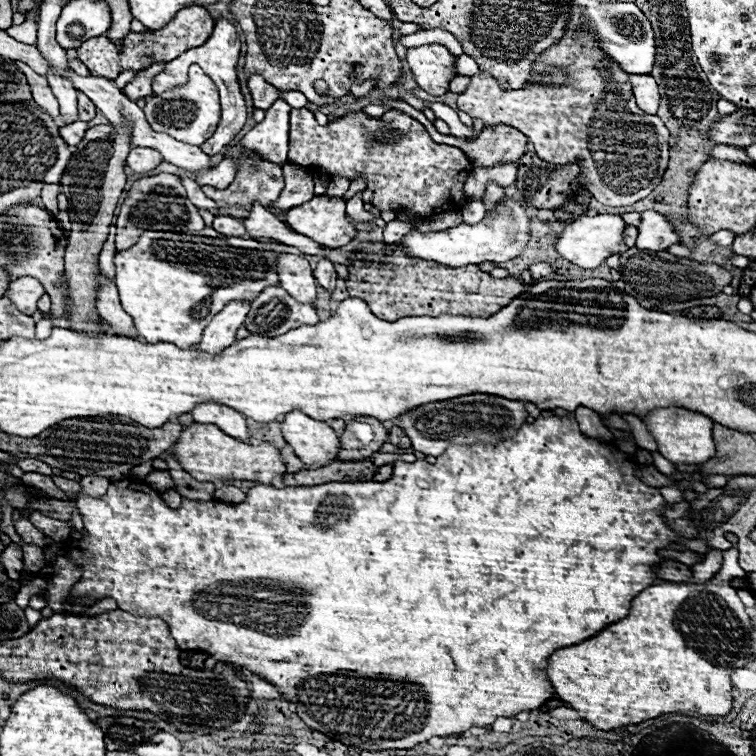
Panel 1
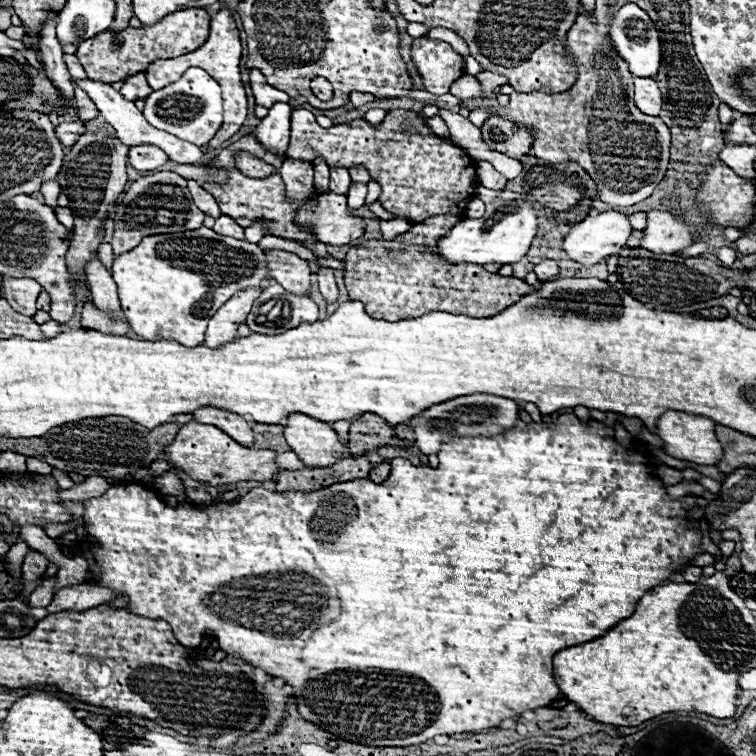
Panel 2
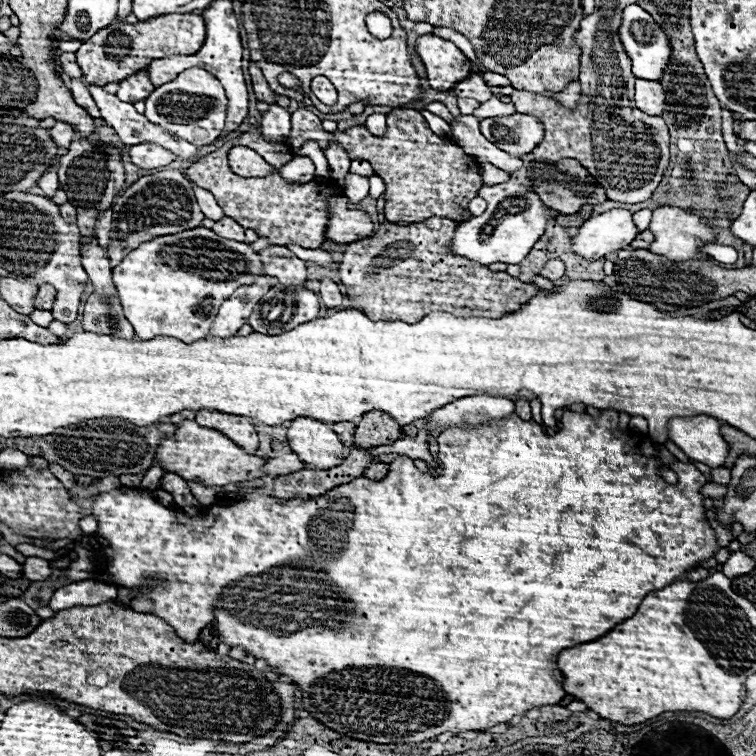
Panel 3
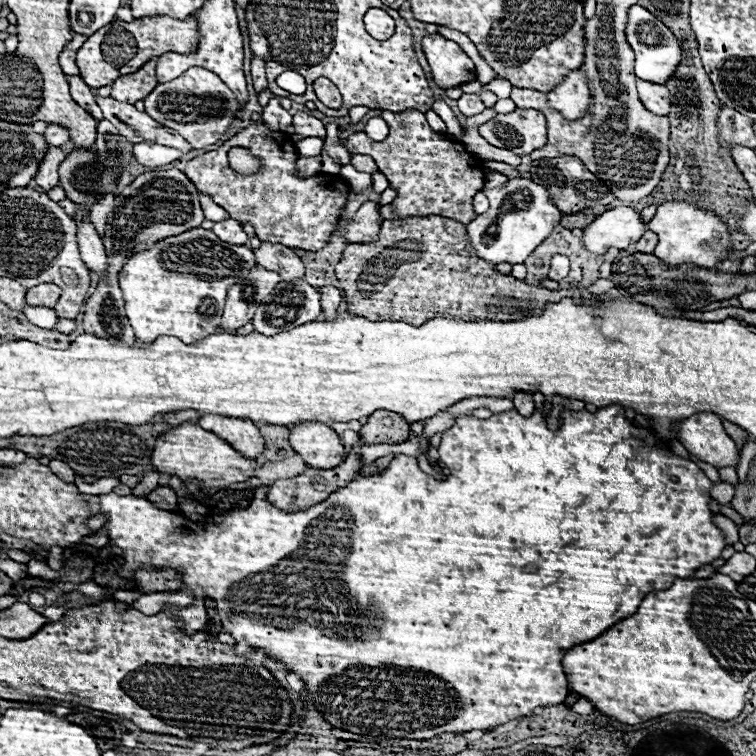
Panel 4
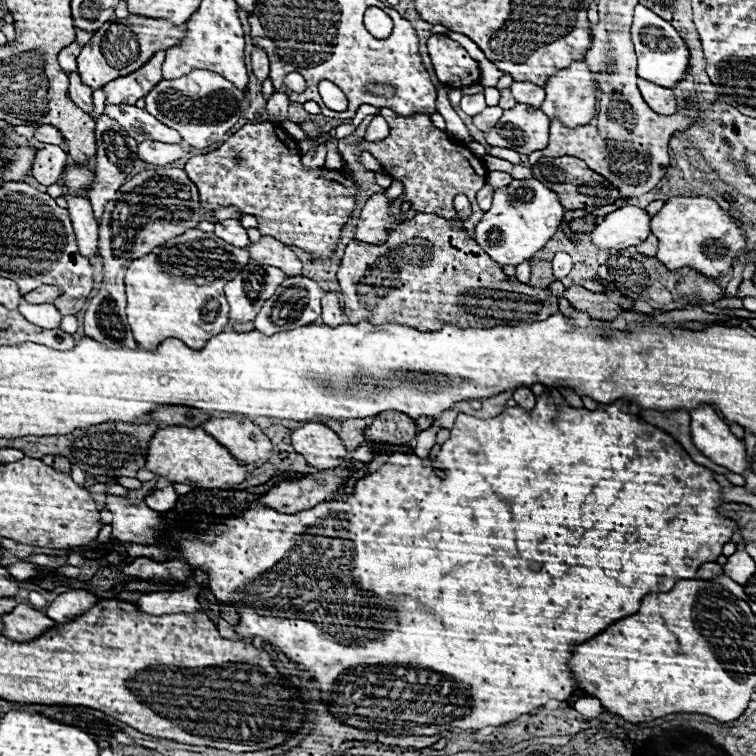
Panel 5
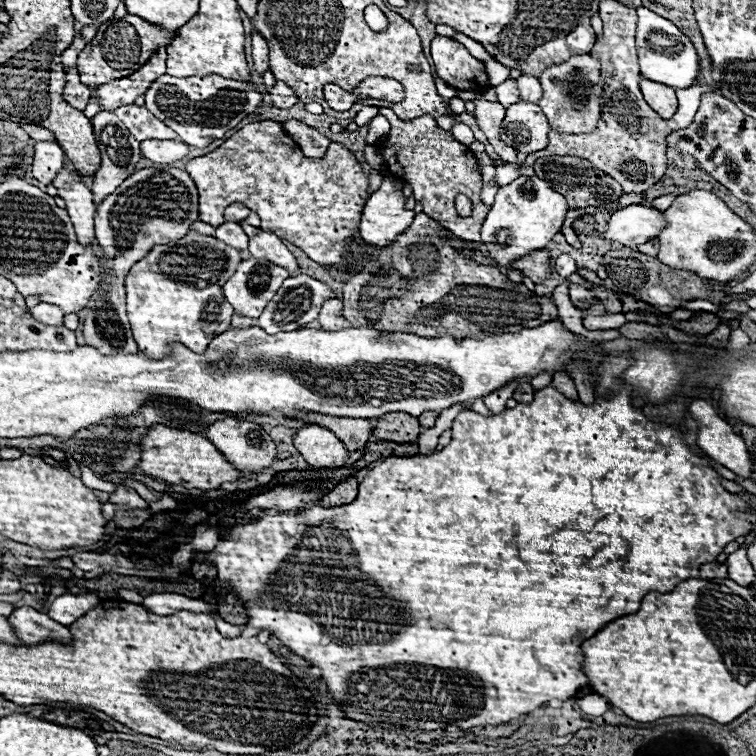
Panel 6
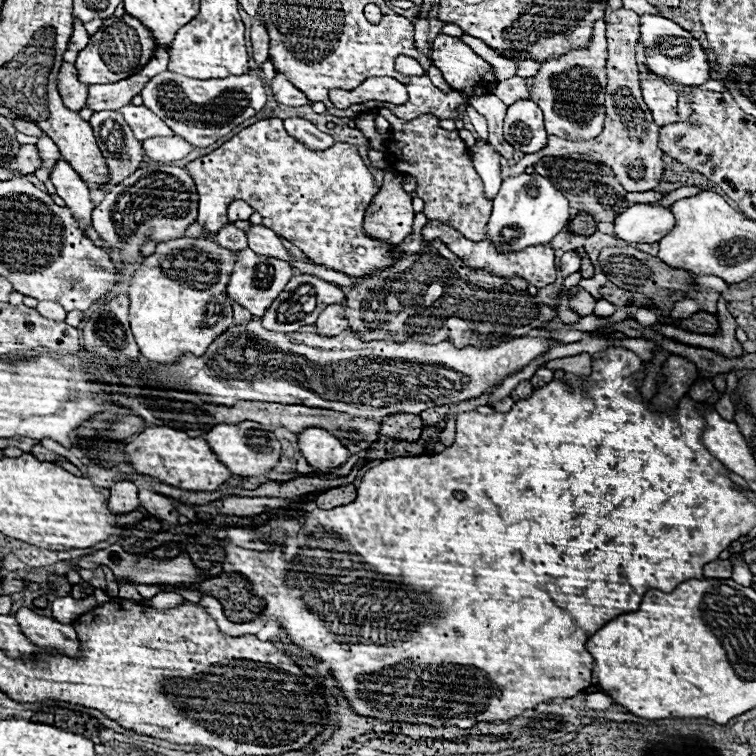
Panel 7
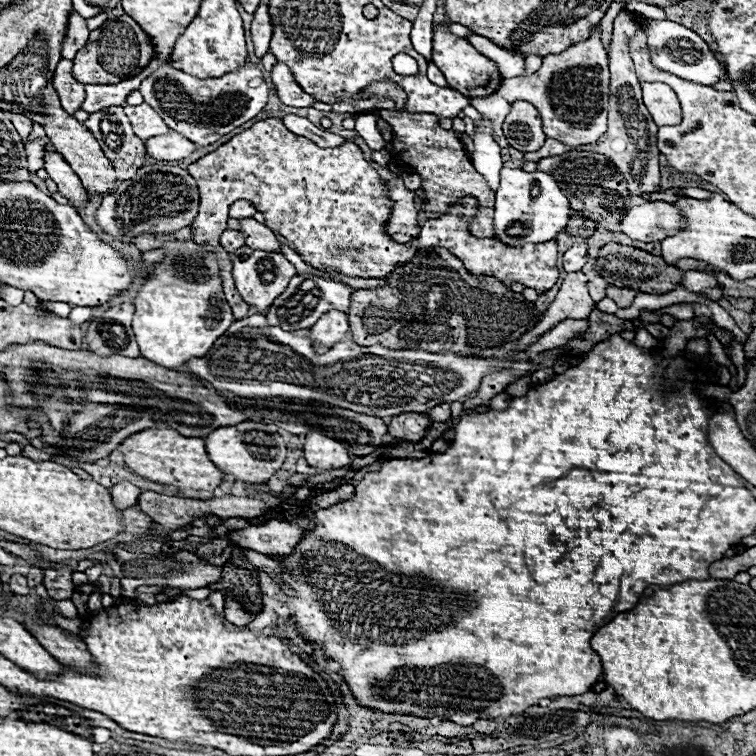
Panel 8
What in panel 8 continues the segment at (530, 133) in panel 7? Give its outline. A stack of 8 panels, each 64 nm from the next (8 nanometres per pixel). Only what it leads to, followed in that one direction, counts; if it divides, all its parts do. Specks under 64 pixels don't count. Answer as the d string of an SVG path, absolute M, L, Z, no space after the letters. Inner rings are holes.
M516 100L512 104L512 110L506 116L502 130L508 138L508 144L520 152L534 152L546 140L546 134L542 132L540 114L526 100Z

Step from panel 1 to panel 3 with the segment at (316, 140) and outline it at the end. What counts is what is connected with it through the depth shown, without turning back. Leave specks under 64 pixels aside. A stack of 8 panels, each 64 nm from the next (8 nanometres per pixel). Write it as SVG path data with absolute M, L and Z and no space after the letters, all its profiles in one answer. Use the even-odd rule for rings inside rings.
M300 108L292 114L292 132L290 132L290 148L292 154L298 154L298 148L306 140L316 140L324 150L326 144L334 138L348 156L368 160L386 184L386 206L390 222L420 222L430 218L432 214L444 214L446 218L456 218L456 222L466 222L472 218L468 210L468 202L478 194L482 182L480 164L474 156L468 156L458 144L452 140L436 136L424 116L418 110L398 108L386 114L386 134L382 138L372 136L366 126L356 126L346 132L336 130L334 136L322 128L322 120L312 112Z

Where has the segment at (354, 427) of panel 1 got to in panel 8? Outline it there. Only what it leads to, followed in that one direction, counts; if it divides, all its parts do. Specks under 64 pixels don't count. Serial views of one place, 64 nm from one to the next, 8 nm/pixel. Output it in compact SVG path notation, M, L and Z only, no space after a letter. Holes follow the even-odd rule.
M406 412L400 416L394 416L388 424L388 434L400 440L408 442L420 442L430 430L430 418L428 414L416 414L416 412Z

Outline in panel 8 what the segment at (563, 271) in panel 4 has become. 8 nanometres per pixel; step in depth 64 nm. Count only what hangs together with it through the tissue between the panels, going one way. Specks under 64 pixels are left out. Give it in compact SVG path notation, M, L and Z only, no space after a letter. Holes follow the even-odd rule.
M588 244L572 246L564 254L564 270L566 272L580 272L586 262L588 262Z

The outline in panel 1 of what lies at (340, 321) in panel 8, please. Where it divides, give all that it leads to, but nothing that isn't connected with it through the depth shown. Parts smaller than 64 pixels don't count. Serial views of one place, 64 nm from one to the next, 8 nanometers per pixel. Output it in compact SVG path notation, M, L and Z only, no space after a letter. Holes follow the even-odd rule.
M322 258L320 262L318 262L318 266L316 266L316 270L314 270L314 276L316 276L316 280L318 280L318 284L326 290L326 292L334 292L336 290L336 270L334 270L334 264L330 262L330 260L326 260L326 258Z

